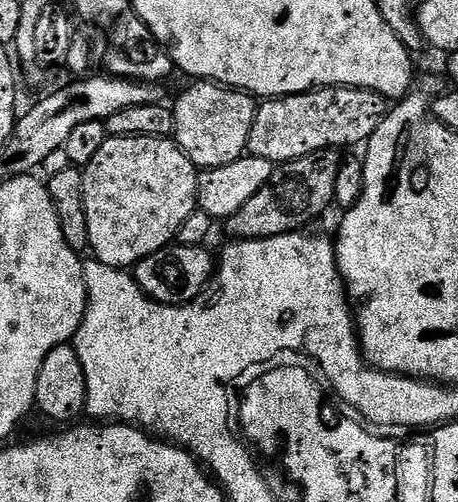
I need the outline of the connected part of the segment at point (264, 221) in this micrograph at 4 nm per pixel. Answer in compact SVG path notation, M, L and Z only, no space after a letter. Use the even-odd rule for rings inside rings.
M326 149L316 151L307 157L299 157L292 159L290 163L283 163L273 168L273 176L267 181L267 185L263 189L259 189L259 193L255 193L255 197L251 197L251 201L247 201L247 205L243 205L243 209L239 209L239 213L235 213L231 218L224 220L223 227L233 241L242 239L270 239L271 237L279 237L280 235L291 235L300 232L308 223L313 223L328 207L334 206L333 194L335 193L335 177L341 168L343 159L336 150Z

